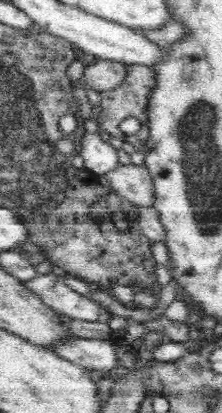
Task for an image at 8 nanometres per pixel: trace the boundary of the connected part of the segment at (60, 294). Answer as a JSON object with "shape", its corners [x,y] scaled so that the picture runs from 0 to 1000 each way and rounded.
{"shape":[[[176,666],[162,676],[99,685],[257,758],[333,775],[441,780],[441,768],[455,763],[450,736],[315,700],[252,666]]]}

